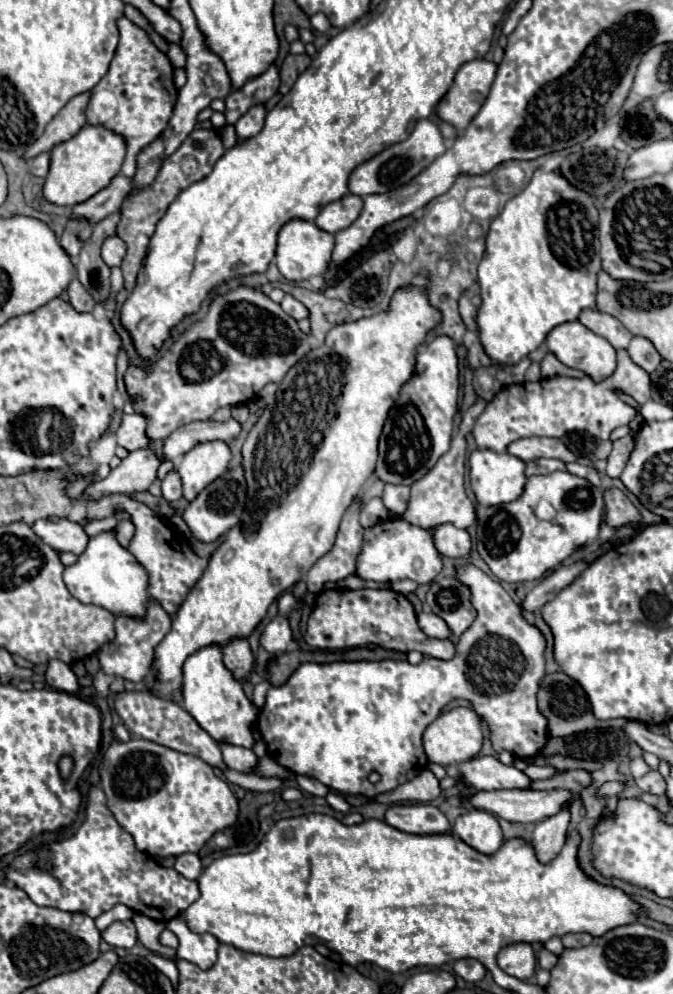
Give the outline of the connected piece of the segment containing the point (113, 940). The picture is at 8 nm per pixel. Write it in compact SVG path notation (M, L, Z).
M133 920L113 922L103 934L103 940L115 948L133 948L137 942L137 930Z

